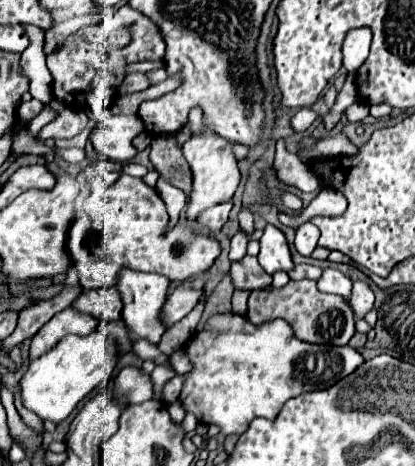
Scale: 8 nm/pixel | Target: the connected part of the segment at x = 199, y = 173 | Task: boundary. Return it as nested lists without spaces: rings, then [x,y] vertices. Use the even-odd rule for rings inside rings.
[[[212,130],[194,134],[194,138],[186,142],[186,146],[182,146],[182,152],[188,164],[192,166],[192,192],[188,196],[188,208],[186,208],[186,218],[188,222],[192,222],[202,210],[228,202],[234,196],[236,186],[240,182],[240,170],[236,166],[232,144],[226,138],[214,134]]]

